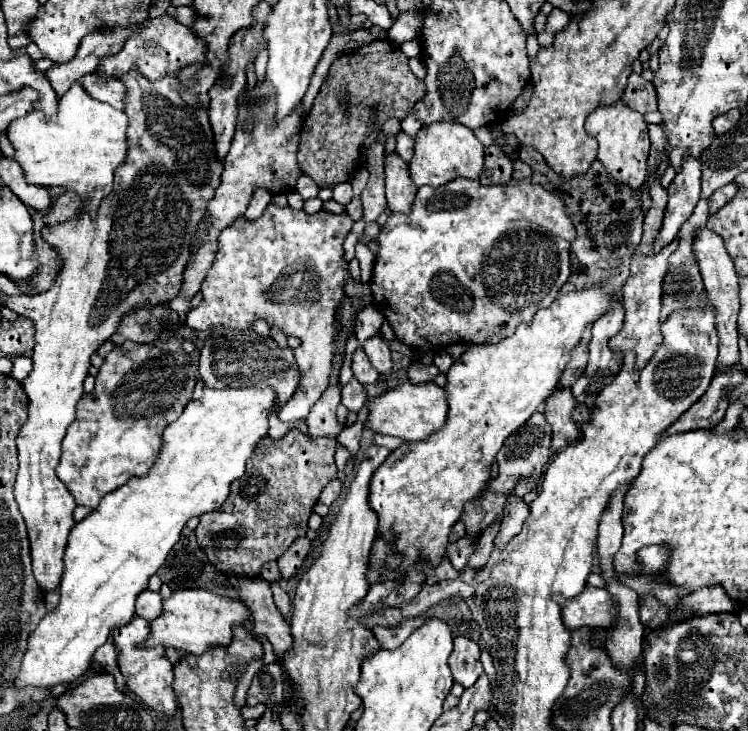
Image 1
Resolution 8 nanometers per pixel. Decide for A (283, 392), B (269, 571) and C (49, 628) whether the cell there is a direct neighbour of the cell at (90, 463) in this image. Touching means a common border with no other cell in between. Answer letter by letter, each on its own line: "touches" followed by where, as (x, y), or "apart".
A: touches (197, 371)
B: apart
C: touches (151, 465)

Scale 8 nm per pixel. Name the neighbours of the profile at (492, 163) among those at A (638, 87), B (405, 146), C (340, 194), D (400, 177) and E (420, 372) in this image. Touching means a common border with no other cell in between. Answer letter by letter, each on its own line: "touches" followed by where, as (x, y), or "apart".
A: apart
B: apart
C: apart
D: apart
E: apart

